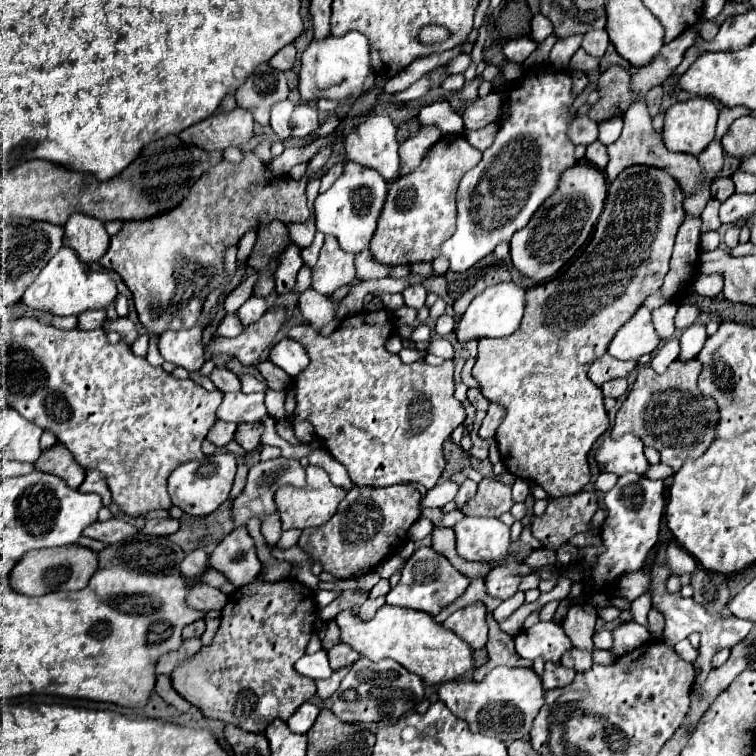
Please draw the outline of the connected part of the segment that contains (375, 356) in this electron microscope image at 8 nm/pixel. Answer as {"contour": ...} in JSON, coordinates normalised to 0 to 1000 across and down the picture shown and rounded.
{"contour":[[[503,410],[503,413],[474,413],[474,415],[468,415],[468,418],[460,418],[460,421],[455,421],[455,426],[447,431],[447,437],[444,437],[439,444],[434,444],[434,447],[423,444],[418,437],[413,437],[413,434],[405,431],[405,429],[402,429],[402,431],[389,431],[389,434],[384,437],[381,447],[394,450],[394,452],[405,460],[405,466],[407,466],[407,471],[410,471],[407,487],[399,489],[399,492],[389,500],[389,519],[392,519],[392,524],[389,524],[389,526],[392,526],[392,545],[389,545],[389,550],[392,550],[392,553],[405,553],[405,556],[410,556],[410,561],[415,563],[418,577],[426,582],[426,587],[431,590],[431,595],[434,595],[450,614],[458,616],[466,640],[471,640],[471,643],[511,646],[511,643],[521,643],[521,640],[545,640],[545,638],[550,638],[550,640],[558,640],[563,648],[569,648],[569,646],[577,643],[577,638],[579,638],[579,632],[582,632],[582,627],[585,627],[585,622],[587,622],[587,614],[590,614],[587,598],[585,598],[585,595],[587,595],[587,582],[603,569],[606,561],[611,561],[611,556],[616,553],[616,545],[614,545],[611,534],[608,534],[606,529],[601,529],[601,503],[598,503],[601,479],[598,479],[598,476],[590,476],[585,484],[566,484],[563,479],[561,479],[561,481],[553,481],[553,479],[548,479],[548,481],[534,481],[524,468],[516,468],[516,466],[508,460],[508,452],[516,447],[519,437],[521,437],[521,426],[519,426],[519,418],[516,418],[513,410]]]}

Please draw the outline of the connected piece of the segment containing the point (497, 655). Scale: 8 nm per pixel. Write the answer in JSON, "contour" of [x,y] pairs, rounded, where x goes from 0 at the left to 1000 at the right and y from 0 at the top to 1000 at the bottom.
{"contour":[[[646,812],[643,815],[646,823],[646,849],[643,849],[643,860],[646,860],[646,876],[635,884],[630,884],[627,897],[638,899],[648,886],[653,886],[656,881],[698,881],[704,876],[690,873],[683,860],[680,860],[680,844],[669,836],[661,833],[661,828],[653,823],[653,817]]]}

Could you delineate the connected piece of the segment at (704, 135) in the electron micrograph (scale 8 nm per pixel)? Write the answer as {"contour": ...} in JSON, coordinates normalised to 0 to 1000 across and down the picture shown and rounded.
{"contour":[[[915,127],[881,146],[878,190],[884,198],[923,206],[944,183],[950,140],[931,127]]]}

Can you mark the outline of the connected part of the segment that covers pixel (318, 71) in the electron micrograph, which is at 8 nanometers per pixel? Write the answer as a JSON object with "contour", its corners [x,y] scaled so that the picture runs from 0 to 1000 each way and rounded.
{"contour":[[[463,42],[458,48],[434,48],[426,56],[413,56],[399,71],[394,119],[399,130],[434,130],[450,138],[471,135],[481,124],[484,106],[495,98],[489,82],[487,50],[476,42]]]}

